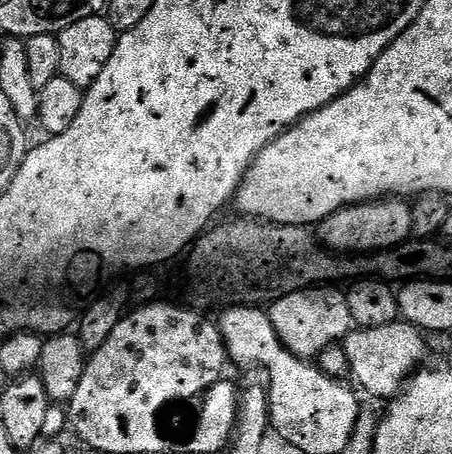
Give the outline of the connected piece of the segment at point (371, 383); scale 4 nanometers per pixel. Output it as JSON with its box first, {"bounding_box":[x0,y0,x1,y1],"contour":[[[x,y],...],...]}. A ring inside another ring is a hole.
{"bounding_box":[344,321,427,401],"contour":[[[405,321],[380,325],[380,329],[351,330],[344,340],[346,356],[355,379],[375,400],[390,401],[401,392],[408,380],[427,362],[423,332]]]}

